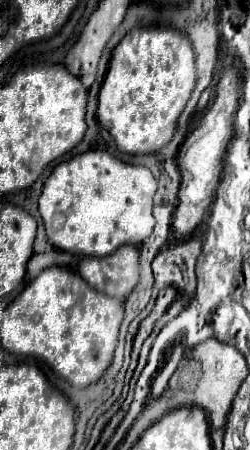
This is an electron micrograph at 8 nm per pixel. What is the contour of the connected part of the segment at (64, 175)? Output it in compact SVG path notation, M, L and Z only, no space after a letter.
M89 150L73 156L67 162L61 162L43 184L39 196L39 214L45 222L45 232L49 242L77 256L109 256L119 246L131 244L141 246L141 242L153 232L153 194L157 190L157 180L147 166L135 166L121 162L105 150Z

